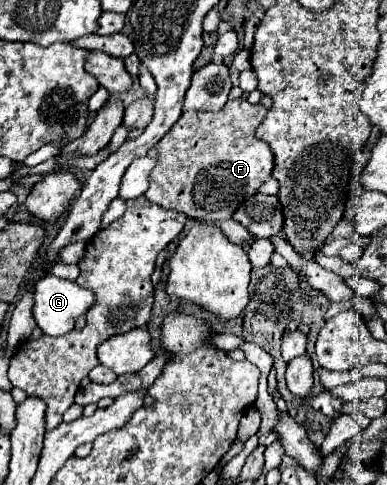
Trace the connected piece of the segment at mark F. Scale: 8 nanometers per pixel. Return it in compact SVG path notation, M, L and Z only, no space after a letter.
M244 97L228 101L220 111L182 113L176 127L156 145L158 163L150 175L146 199L192 219L230 219L244 199L252 197L272 175L272 151L254 137L266 113L262 103L252 105Z

